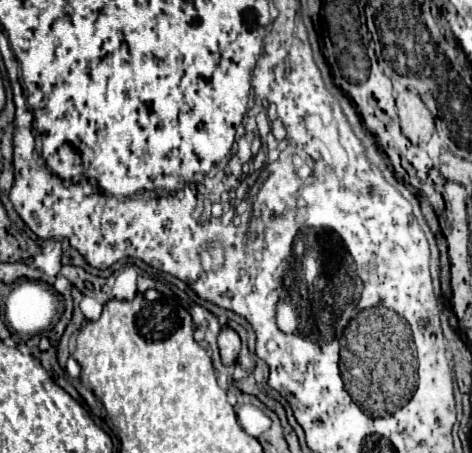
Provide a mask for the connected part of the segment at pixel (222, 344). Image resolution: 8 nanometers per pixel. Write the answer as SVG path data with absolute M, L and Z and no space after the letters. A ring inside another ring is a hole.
M224 326L220 330L220 336L218 336L218 348L220 348L222 362L234 364L238 358L238 352L240 352L240 336L232 328Z

